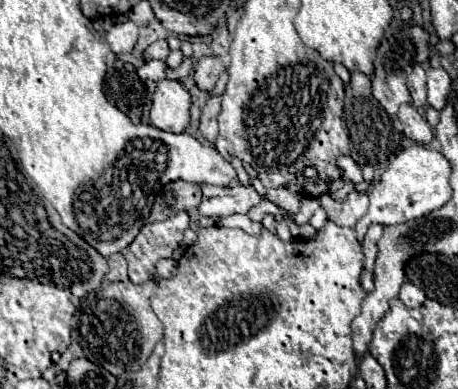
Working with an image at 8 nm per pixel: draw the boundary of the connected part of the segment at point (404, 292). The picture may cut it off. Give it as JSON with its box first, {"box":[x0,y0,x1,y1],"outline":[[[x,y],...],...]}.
{"box":[399,283,425,309],"outline":[[[405,283],[405,285],[401,287],[399,299],[401,299],[407,307],[411,307],[411,309],[419,309],[419,307],[423,305],[423,301],[425,301],[425,293],[423,293],[419,287],[415,287],[413,283]]]}

